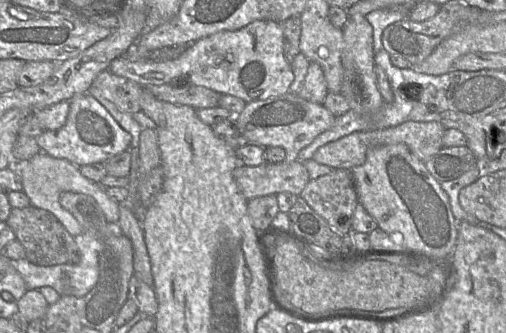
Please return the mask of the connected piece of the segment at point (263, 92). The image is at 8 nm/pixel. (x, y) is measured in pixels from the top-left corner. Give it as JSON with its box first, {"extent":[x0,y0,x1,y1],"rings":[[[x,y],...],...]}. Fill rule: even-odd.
{"extent":[108,20,294,103],"rings":[[[256,20],[238,30],[201,38],[171,60],[120,56],[110,62],[108,70],[141,86],[192,83],[241,98],[246,103],[284,95],[294,81],[291,65],[284,56],[282,25],[272,20]]]}

